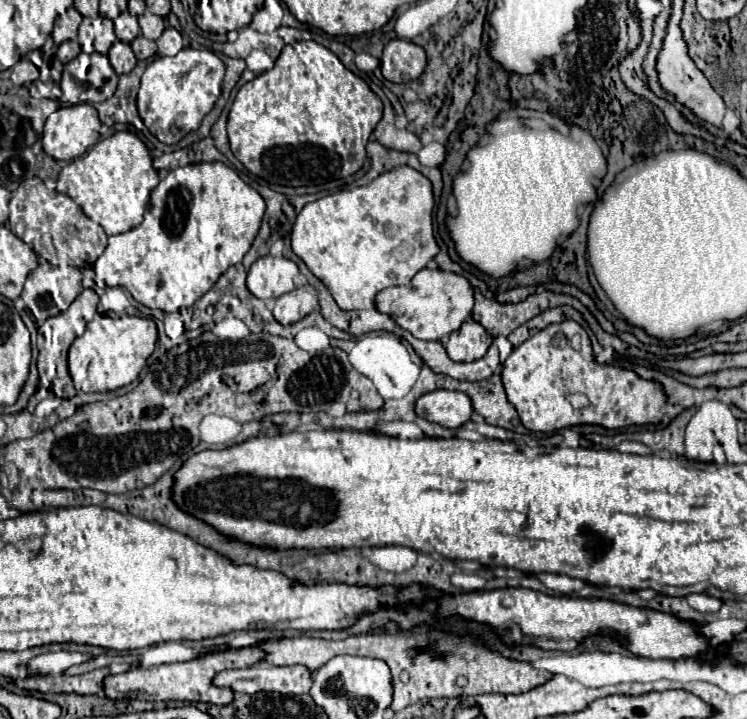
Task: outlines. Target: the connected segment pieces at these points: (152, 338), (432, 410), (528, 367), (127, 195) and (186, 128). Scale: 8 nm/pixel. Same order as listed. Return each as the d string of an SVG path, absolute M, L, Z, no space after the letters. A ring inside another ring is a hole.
M97 314L83 336L75 338L69 348L69 372L77 390L109 392L137 380L147 358L153 354L157 342L157 326L149 318L123 316L109 318Z
M433 390L417 400L417 416L441 424L445 428L461 428L471 420L473 402L463 392Z
M575 320L549 324L521 346L513 348L511 356L503 362L501 376L509 402L517 408L523 426L531 432L553 432L579 424L595 424L609 430L659 424L663 404L667 404L667 396L663 396L663 388L659 388L659 384L643 380L633 370L599 364L593 356L587 332ZM575 334L581 336L581 350L571 348ZM575 392L587 394L587 408L575 410L571 406L567 396Z
M121 130L97 142L87 156L79 156L63 166L57 190L71 196L93 222L103 226L107 236L113 236L129 232L143 222L143 212L157 184L159 176L151 164L147 146L133 132Z
M183 48L173 58L155 58L141 76L141 88L137 96L141 120L161 142L177 144L185 134L197 130L203 116L209 114L213 104L221 96L223 76L225 64L217 54L209 50Z

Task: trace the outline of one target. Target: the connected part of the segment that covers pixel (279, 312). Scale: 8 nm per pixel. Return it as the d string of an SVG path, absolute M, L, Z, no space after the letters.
M305 284L301 288L295 288L283 296L277 298L277 304L273 308L273 316L281 324L293 324L313 312L319 306L317 292L313 286Z

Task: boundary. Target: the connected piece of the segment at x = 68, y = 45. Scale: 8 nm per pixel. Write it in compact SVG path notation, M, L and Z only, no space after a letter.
M63 42L63 44L59 45L55 57L63 64L67 64L67 62L71 62L79 52L81 52L81 46L79 46L77 42Z

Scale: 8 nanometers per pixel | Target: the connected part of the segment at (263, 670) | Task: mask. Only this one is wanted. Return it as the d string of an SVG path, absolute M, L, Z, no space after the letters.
M259 662L241 670L223 670L213 678L213 684L229 686L233 692L247 694L309 694L313 672L303 666L273 666L267 662Z

